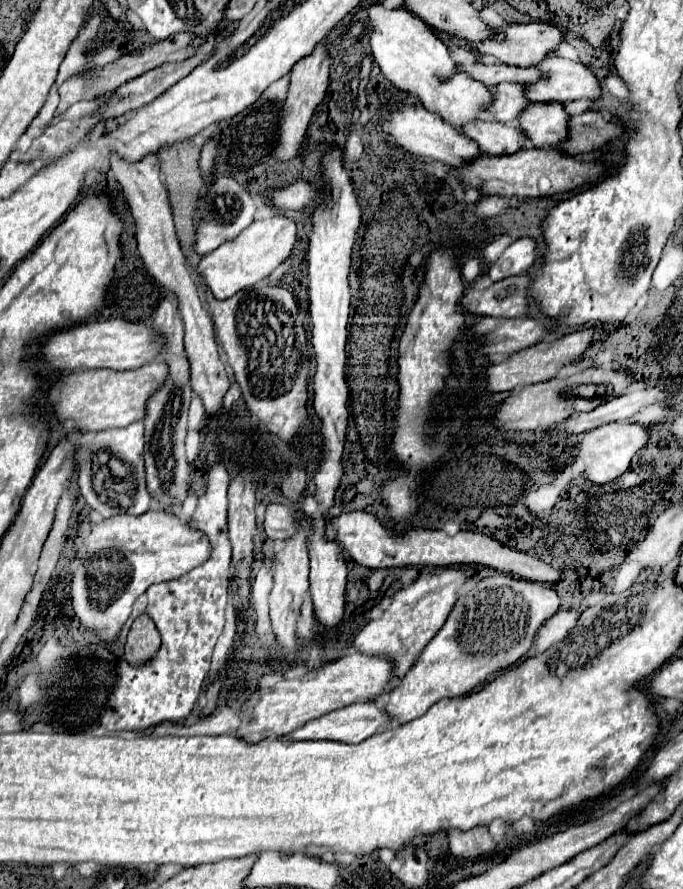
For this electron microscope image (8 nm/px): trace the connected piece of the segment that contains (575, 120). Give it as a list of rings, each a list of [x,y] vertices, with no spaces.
[[[585,111],[569,119],[569,137],[557,145],[567,155],[591,153],[623,133],[621,121],[605,121],[599,111]]]

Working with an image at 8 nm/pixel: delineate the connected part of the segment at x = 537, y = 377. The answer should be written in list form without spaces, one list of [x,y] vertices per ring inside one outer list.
[[[579,329],[573,333],[567,333],[563,337],[557,337],[553,341],[543,341],[531,349],[519,351],[513,357],[501,361],[501,363],[493,363],[487,369],[487,391],[489,393],[501,393],[501,391],[511,391],[517,387],[525,387],[525,385],[533,385],[533,383],[541,383],[541,381],[549,381],[551,377],[555,377],[555,373],[567,365],[577,363],[583,353],[589,349],[589,345],[593,343],[593,329]]]

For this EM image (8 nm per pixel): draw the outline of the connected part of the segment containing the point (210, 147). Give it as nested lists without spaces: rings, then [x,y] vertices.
[[[213,139],[205,141],[203,151],[201,151],[201,171],[203,171],[203,175],[211,173],[211,167],[215,163],[215,155],[217,155],[217,141],[213,141]]]

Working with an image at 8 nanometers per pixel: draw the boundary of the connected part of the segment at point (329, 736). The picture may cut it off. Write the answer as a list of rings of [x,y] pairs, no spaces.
[[[375,701],[355,703],[347,709],[337,709],[303,727],[295,729],[287,739],[291,741],[339,741],[339,743],[361,743],[375,735],[381,725],[387,725],[389,717]]]

